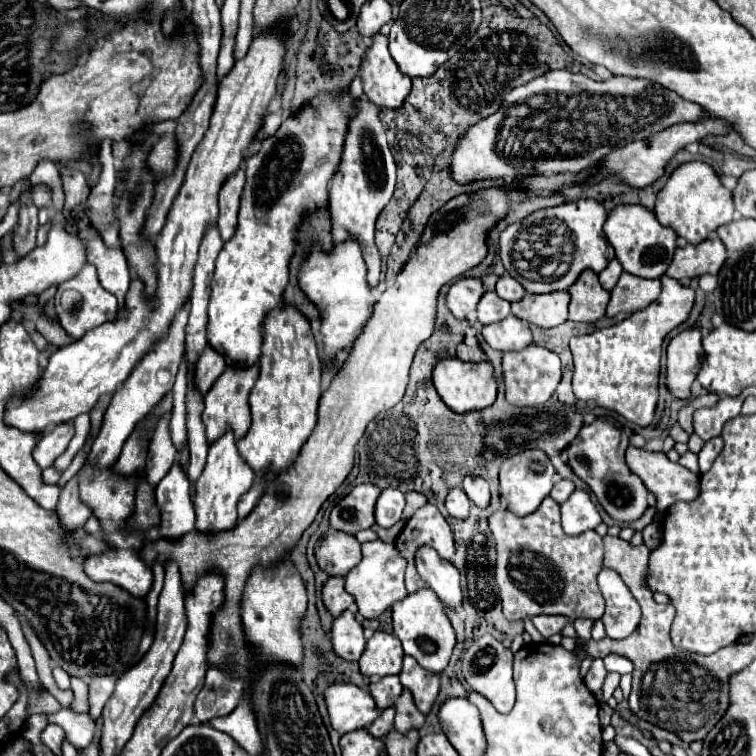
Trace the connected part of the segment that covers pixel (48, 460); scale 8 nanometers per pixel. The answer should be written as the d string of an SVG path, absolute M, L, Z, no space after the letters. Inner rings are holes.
M71 420L71 422L57 424L51 432L43 434L43 436L39 438L39 442L37 442L37 448L33 450L35 462L37 462L41 468L51 466L51 464L67 450L73 434L75 434L73 420Z

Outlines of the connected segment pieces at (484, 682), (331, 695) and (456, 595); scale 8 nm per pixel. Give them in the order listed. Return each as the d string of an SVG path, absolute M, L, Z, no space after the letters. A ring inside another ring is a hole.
M489 634L477 638L473 642L473 646L463 654L463 676L469 682L469 686L473 690L477 690L479 694L483 694L485 698L489 698L493 702L493 706L501 714L509 714L513 710L513 704L515 704L515 686L513 686L513 652L511 652L511 648L505 648L499 640L495 640ZM491 652L495 652L495 662L491 666L481 668L481 666L475 664L475 660L479 656L491 654Z
M333 684L325 690L325 702L331 716L331 726L339 734L371 726L381 714L371 694L355 684Z
M427 546L417 550L415 558L417 558L415 564L417 564L419 576L439 596L439 600L447 608L461 606L463 592L461 592L459 570L449 560L443 560L433 548L427 548Z

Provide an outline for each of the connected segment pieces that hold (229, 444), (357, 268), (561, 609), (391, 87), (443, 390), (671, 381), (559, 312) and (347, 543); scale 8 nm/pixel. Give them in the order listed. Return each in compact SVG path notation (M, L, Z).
M225 432L221 438L217 438L209 446L207 464L195 484L195 496L193 496L195 514L197 514L195 528L215 530L215 532L229 530L237 522L237 510L235 510L237 500L241 498L241 494L245 494L253 486L253 482L255 482L255 474L253 470L249 470L247 462L237 454L233 432Z
M355 240L339 244L329 254L321 252L319 246L313 246L309 258L301 266L299 284L303 292L321 308L321 332L325 336L325 366L329 366L331 362L339 366L343 362L337 358L337 354L351 348L357 334L363 330L369 314L373 312L373 302L377 298L367 286L365 272L365 262Z
M545 498L537 512L521 518L509 510L499 510L489 518L489 528L497 544L495 580L501 590L503 614L517 622L537 614L561 614L575 618L601 618L605 600L597 588L597 574L603 568L603 538L589 530L571 538L561 528L559 504Z
M373 36L373 46L367 50L361 62L363 92L375 106L397 110L411 92L411 80L407 76L401 76L387 44L387 36Z
M445 358L433 370L433 384L443 398L443 402L457 414L483 410L491 406L497 398L497 382L493 380L493 368L489 362L463 362L459 358Z
M691 326L671 338L667 346L667 386L677 398L687 398L691 384L705 358L701 344L703 330Z
M557 290L549 294L527 294L523 300L511 304L511 312L517 318L541 328L555 328L567 320L569 302L571 296L567 290Z
M329 530L315 548L319 568L329 576L345 576L361 560L361 546L355 536Z

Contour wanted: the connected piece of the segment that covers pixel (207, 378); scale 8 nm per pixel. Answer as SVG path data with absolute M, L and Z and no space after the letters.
M207 346L197 362L197 388L205 394L221 370L225 370L225 358L221 358L215 348Z

